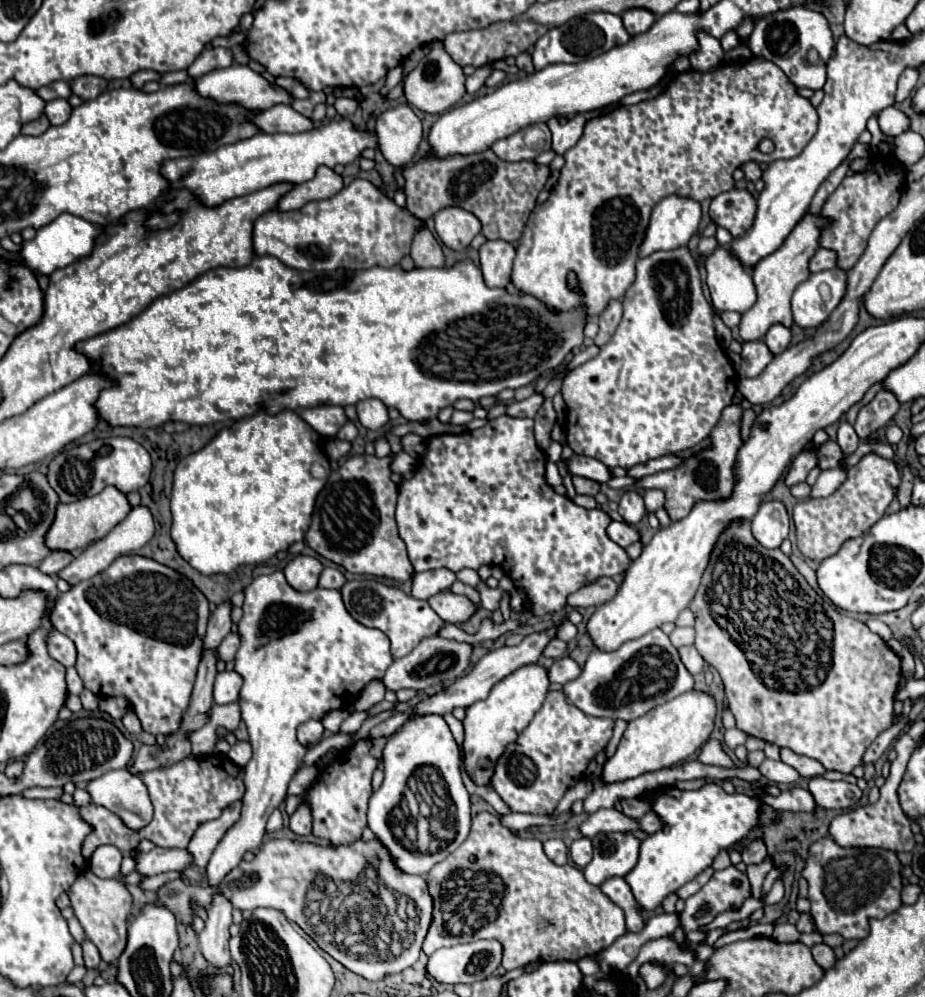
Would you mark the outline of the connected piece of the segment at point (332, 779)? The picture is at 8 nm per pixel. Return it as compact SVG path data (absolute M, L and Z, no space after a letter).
M389 737L361 739L353 747L341 751L317 777L317 781L301 795L289 795L285 805L287 813L293 815L299 805L307 803L313 817L313 835L329 841L331 847L353 845L361 839L363 829L367 827L367 803L371 797L371 775L383 759L383 749Z

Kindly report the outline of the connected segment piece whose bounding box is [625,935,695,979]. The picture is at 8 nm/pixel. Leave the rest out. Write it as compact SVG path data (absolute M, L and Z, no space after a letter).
M669 935L669 937L659 937L659 939L647 941L647 943L641 947L637 959L627 967L625 973L627 973L631 979L635 979L635 977L637 977L637 969L639 969L643 963L647 963L647 961L655 961L655 963L661 963L661 965L683 963L683 965L691 967L691 965L693 965L693 959L695 959L693 949L681 951L681 949L677 947L677 941L675 941L671 935Z

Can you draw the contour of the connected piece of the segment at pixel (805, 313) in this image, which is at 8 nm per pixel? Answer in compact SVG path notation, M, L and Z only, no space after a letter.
M835 267L813 273L801 283L791 299L793 321L803 329L813 329L825 323L831 311L841 303L847 291L847 271Z

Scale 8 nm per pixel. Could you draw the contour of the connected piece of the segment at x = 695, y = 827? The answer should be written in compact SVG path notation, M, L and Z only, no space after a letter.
M707 783L697 791L679 791L675 787L661 789L661 795L653 803L653 811L661 815L663 829L641 843L639 861L633 871L625 875L637 901L637 909L655 911L669 893L677 891L707 869L721 849L729 849L743 839L749 829L757 825L759 803L759 799L747 795L729 795L717 783Z

